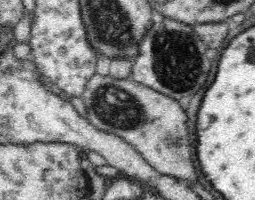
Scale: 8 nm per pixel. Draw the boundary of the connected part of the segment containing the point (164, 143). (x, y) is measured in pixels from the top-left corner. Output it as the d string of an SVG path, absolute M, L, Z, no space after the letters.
M99 73L88 78L81 98L87 110L86 117L92 124L125 140L125 143L133 146L137 154L155 171L167 176L173 176L183 183L185 181L197 182L193 159L191 159L193 157L193 146L189 142L188 118L179 101L145 84L141 84L131 77L117 78L117 76L112 76L111 74L100 75Z

